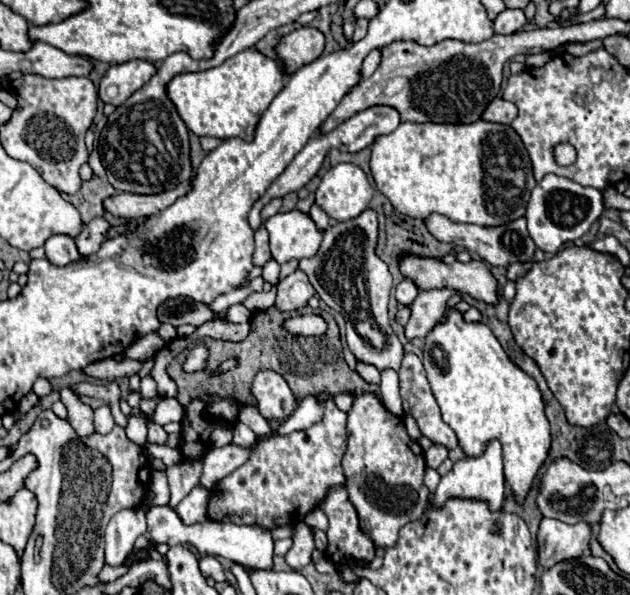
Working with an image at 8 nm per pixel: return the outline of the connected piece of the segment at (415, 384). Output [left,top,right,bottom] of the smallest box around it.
[399,354,457,450]

